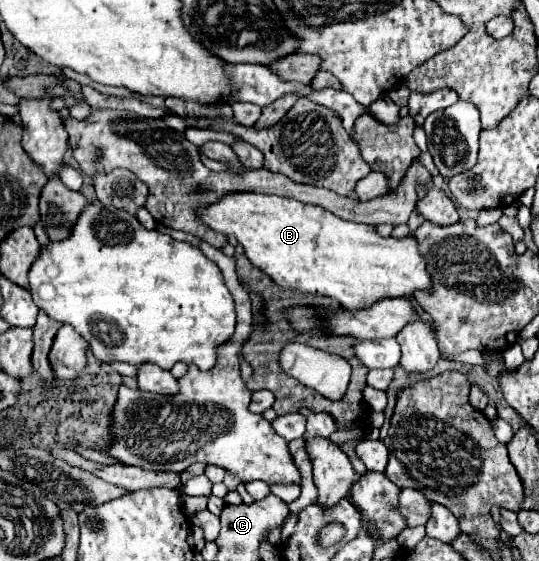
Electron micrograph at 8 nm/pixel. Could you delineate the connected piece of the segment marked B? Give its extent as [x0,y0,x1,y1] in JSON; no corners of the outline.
[196,191,432,309]

